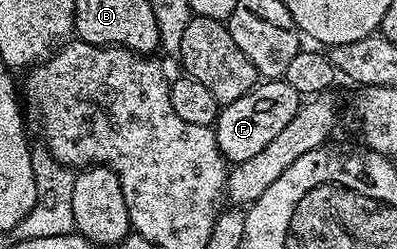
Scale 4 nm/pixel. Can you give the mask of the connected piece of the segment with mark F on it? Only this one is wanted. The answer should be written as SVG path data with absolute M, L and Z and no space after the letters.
M282 78L258 83L257 87L243 94L243 98L224 105L218 111L215 131L217 145L225 155L226 161L234 165L247 162L247 158L259 154L263 146L268 146L274 138L279 138L279 133L287 127L287 122L291 122L291 118L295 118L302 103L302 96L291 90L291 86Z

